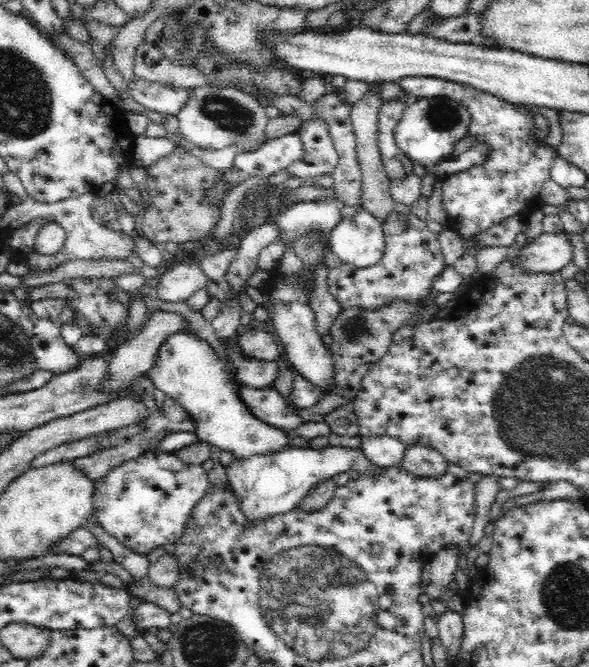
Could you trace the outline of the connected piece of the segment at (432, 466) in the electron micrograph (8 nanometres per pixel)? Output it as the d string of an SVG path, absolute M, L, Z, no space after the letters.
M428 446L406 447L405 458L400 464L410 474L417 477L433 478L448 473L448 462L434 448Z

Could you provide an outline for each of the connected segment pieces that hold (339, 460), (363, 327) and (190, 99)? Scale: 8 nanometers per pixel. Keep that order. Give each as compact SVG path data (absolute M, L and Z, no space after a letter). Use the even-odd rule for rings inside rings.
M293 446L282 448L280 452L272 455L236 459L226 470L231 490L234 490L240 501L240 511L247 516L251 524L254 524L258 520L273 518L276 514L288 514L288 511L298 507L298 503L317 483L330 479L330 476L338 472L346 472L350 466L354 466L360 472L377 472L374 476L385 470L370 463L362 456L362 452L342 448L324 448L318 451L310 447L300 449Z
M394 300L391 304L378 309L364 309L364 307L349 306L342 308L340 314L328 328L328 334L332 342L327 345L334 359L334 380L336 382L335 394L351 399L352 406L356 394L361 390L363 376L371 366L378 362L388 352L394 338L394 332L405 326L406 322L414 316L418 316L420 308L418 304L408 304L408 301Z
M208 85L187 89L187 101L175 115L179 120L178 132L193 144L220 150L235 141L240 150L252 152L264 144L263 128L268 122L264 109L254 98L232 86Z

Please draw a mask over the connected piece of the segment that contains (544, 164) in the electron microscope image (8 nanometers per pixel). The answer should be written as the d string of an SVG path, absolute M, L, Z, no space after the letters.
M402 77L398 84L416 99L424 97L451 98L469 108L471 118L466 136L477 136L479 142L490 143L492 150L480 166L472 166L464 172L457 172L452 178L442 179L442 206L447 212L448 226L464 235L468 241L468 252L474 255L482 245L474 243L474 236L506 221L508 217L526 217L539 198L549 176L554 150L549 144L538 144L532 138L532 118L524 116L523 103L504 102L491 94L471 86L456 84L441 79Z

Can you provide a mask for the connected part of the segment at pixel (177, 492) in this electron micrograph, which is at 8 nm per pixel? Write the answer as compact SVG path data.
M148 451L136 456L134 460L122 462L120 466L108 470L103 477L94 480L93 487L95 492L92 508L97 524L124 546L145 555L150 549L176 543L184 536L186 522L198 500L207 494L209 482L207 471L201 465L185 464L174 453Z

